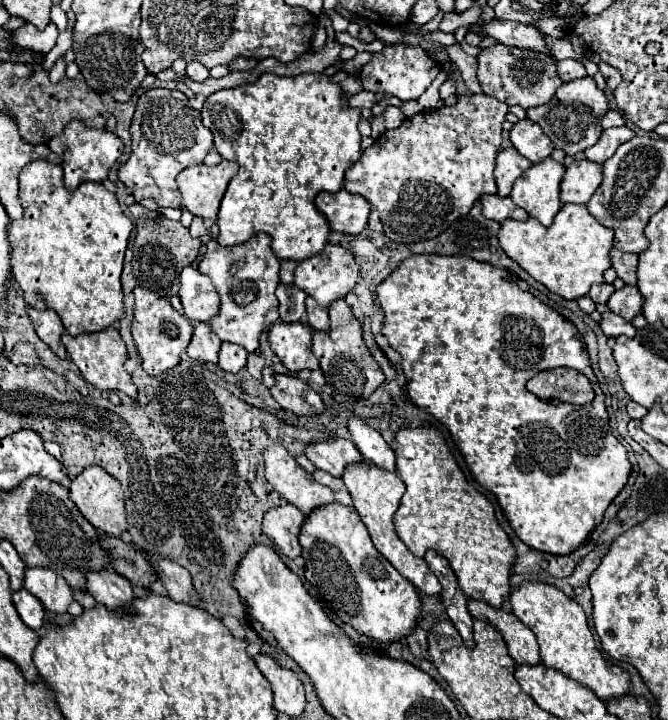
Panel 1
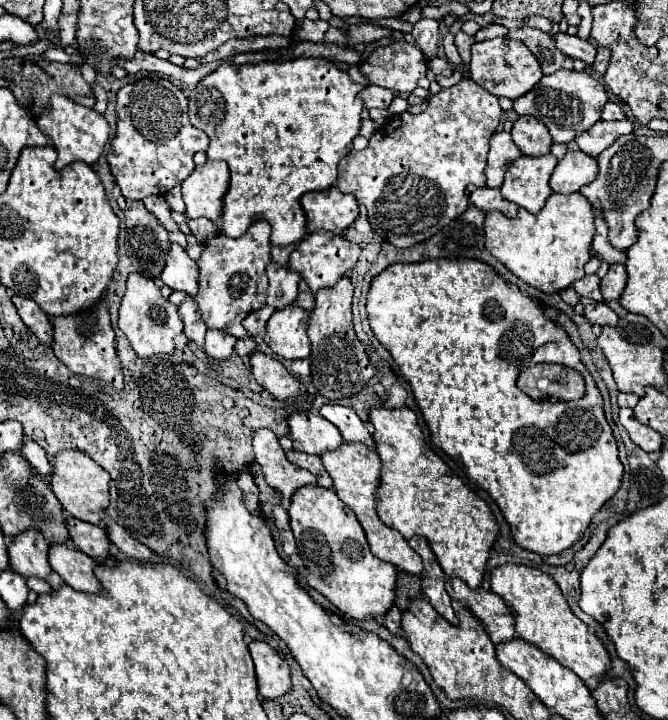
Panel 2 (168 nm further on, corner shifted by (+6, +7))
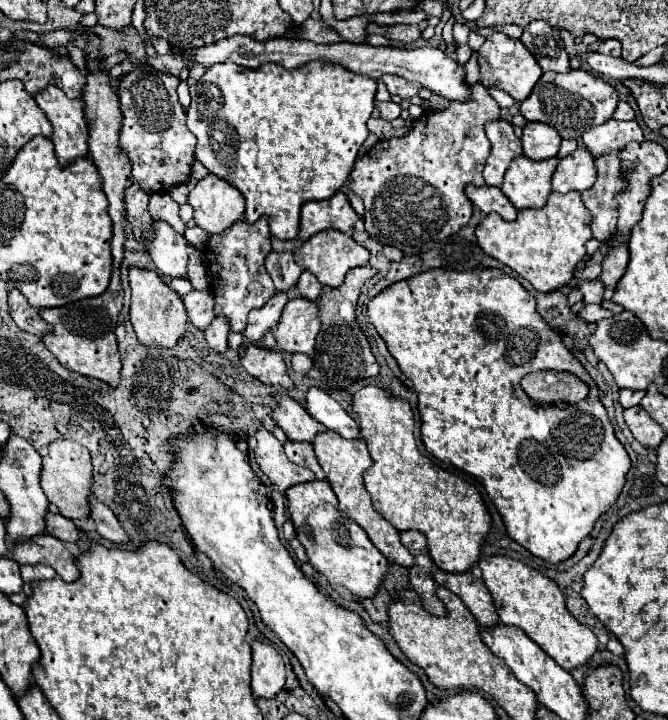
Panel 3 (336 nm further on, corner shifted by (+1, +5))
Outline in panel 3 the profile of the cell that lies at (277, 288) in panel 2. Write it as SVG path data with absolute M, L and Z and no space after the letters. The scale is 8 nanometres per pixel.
M271 251L265 259L265 267L267 273L271 275L275 289L289 293L295 289L299 275L303 273L303 269L293 261L293 253L291 251L283 251L283 253L275 253Z

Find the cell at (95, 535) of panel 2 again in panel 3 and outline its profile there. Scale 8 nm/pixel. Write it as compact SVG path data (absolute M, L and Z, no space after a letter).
M51 513L47 515L47 533L65 541L65 543L77 543L83 535L81 529L61 513Z

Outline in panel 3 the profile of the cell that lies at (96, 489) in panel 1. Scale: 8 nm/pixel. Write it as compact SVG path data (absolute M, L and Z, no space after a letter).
M57 441L47 447L47 455L43 457L41 471L41 487L51 501L59 509L61 515L77 521L87 519L91 515L89 497L93 495L93 465L89 451L75 441Z

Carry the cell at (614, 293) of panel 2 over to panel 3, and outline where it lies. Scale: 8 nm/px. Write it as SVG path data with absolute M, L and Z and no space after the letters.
M627 245L617 247L617 251L611 251L611 253L609 253L609 257L605 259L605 263L603 263L603 271L601 271L599 279L601 279L607 287L615 289L615 287L617 287L617 283L619 283L619 279L625 275L627 261L629 261Z

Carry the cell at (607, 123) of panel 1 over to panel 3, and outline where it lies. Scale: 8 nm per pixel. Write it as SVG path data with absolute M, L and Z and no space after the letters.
M621 101L621 103L617 105L615 113L613 113L613 119L617 119L617 121L629 121L629 119L635 119L635 111L631 109L629 103Z

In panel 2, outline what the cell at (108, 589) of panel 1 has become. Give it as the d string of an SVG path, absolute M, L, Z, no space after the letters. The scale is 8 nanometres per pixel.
M50 545L48 563L66 585L84 593L100 593L100 583L94 577L96 561L88 559L82 551L68 545Z

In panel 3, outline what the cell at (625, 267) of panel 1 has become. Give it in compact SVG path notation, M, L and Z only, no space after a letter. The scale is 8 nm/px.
M619 153L603 155L595 159L597 181L589 191L583 191L583 203L593 215L591 231L599 241L607 241L615 233L617 225L617 201L615 195L623 191L623 179L619 173Z

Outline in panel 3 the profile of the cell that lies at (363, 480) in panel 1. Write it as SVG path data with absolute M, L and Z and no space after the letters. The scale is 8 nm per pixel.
M325 431L317 437L317 441L313 441L313 449L315 449L315 455L319 459L319 465L323 467L323 471L327 473L327 481L331 483L337 499L339 499L339 509L351 517L353 521L357 521L365 533L369 535L369 539L373 541L373 545L389 559L389 561L395 561L403 567L413 567L415 559L409 551L405 551L405 547L401 545L399 541L399 531L395 531L395 527L385 521L371 505L371 497L367 493L367 489L363 487L363 475L365 471L371 467L373 459L367 451L367 443L363 439L343 439L341 435L337 435L335 431Z

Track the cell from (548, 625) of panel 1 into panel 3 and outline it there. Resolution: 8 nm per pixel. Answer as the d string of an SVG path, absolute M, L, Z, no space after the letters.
M489 557L481 559L479 567L483 571L483 581L495 599L495 607L503 625L519 627L533 639L549 657L553 657L563 669L571 671L583 667L597 653L599 641L595 633L579 623L567 609L565 597L555 581L543 573L523 565L521 561L509 557Z

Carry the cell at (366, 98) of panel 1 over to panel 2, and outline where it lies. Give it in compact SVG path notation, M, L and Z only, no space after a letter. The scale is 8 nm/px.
M368 85L362 93L360 93L360 99L364 101L364 105L370 109L370 107L378 107L378 109L388 109L392 99L394 99L394 93L384 89L384 87L378 87L378 85Z

